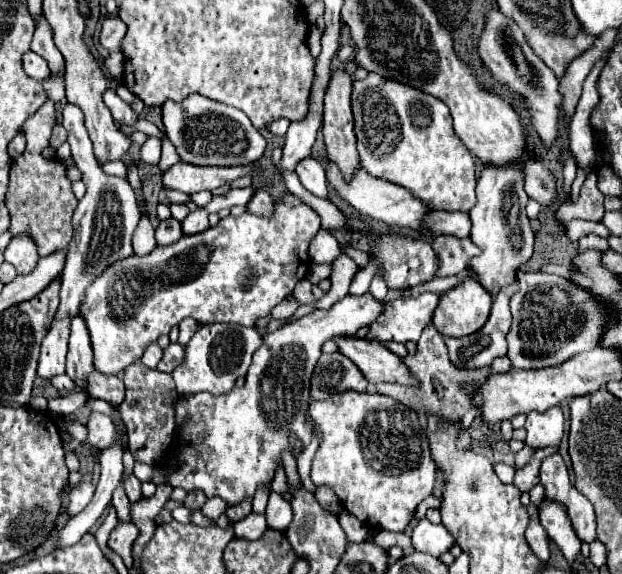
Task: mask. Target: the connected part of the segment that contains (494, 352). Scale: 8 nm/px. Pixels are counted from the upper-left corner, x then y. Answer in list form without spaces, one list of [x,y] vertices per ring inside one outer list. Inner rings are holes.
[[[510,284],[510,288],[502,288],[502,292],[498,292],[498,296],[494,298],[494,304],[492,304],[492,314],[490,314],[488,322],[478,332],[470,334],[466,338],[446,338],[448,354],[450,354],[450,360],[456,368],[470,368],[470,370],[488,368],[488,366],[492,366],[494,358],[506,356],[506,352],[508,352],[506,334],[508,334],[510,324],[512,324],[510,296],[514,296],[514,292],[518,292],[518,284]]]

